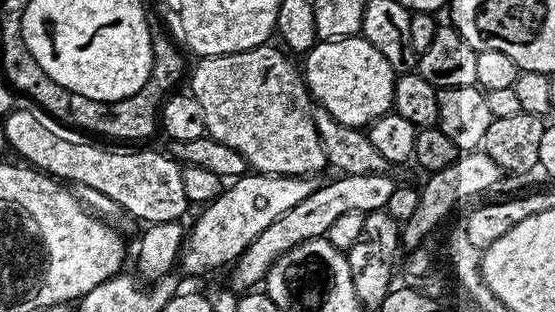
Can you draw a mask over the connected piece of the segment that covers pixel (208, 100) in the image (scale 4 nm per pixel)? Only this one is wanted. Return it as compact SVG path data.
M264 43L240 53L226 53L216 57L198 58L194 62L196 64L195 70L192 73L190 70L189 73L189 81L191 77L189 92L191 96L197 99L197 103L201 103L201 112L205 115L205 127L207 128L206 136L217 139L217 143L225 143L225 147L233 147L233 151L240 153L254 172L269 173L273 177L310 177L319 175L322 169L326 170L328 168L328 164L325 147L321 147L321 139L319 138L317 127L314 125L313 98L308 92L304 74L298 68L295 70L294 63L290 61L292 58L282 48L279 49L274 49L271 43Z

